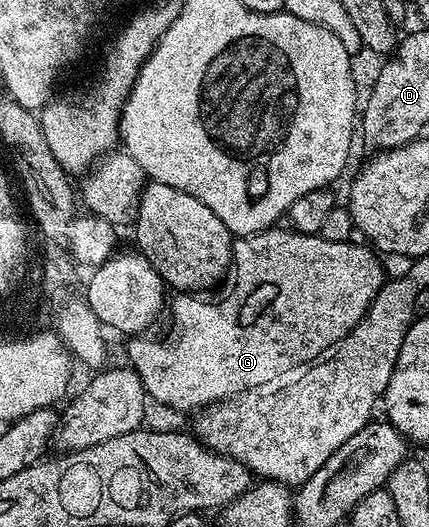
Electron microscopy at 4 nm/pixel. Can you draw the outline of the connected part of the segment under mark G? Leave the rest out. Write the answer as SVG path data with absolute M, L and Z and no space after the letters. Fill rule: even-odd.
M268 230L258 232L255 236L244 236L236 239L233 244L233 276L235 272L235 285L231 288L231 293L224 298L220 304L206 304L203 300L194 300L196 297L191 294L176 295L176 300L169 304L169 316L171 312L171 336L164 340L143 340L147 338L135 338L127 348L127 356L130 367L140 376L146 395L156 400L159 404L164 404L167 408L176 408L179 412L198 413L200 410L208 408L211 404L220 404L223 400L233 400L237 396L242 396L252 390L263 390L276 382L282 381L288 374L318 361L328 350L334 349L340 340L345 339L361 322L361 318L369 309L376 294L385 283L383 276L383 264L378 260L370 247L356 242L325 242L320 236L306 236L300 232L290 230Z

